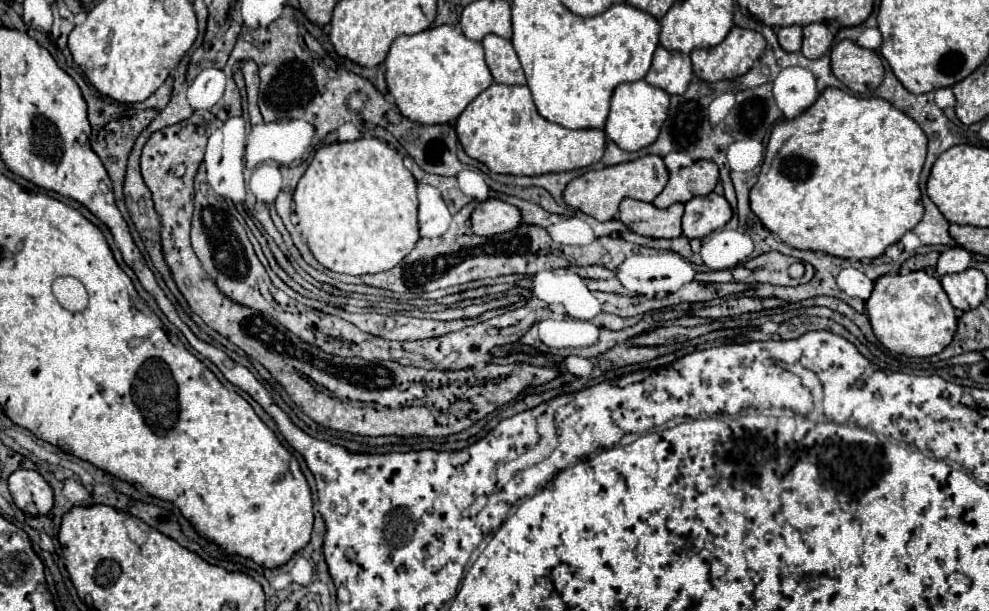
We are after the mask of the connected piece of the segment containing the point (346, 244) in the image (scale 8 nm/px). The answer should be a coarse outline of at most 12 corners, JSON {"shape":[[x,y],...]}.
{"shape":[[374,136],[318,148],[294,190],[332,272],[420,238],[416,180]]}

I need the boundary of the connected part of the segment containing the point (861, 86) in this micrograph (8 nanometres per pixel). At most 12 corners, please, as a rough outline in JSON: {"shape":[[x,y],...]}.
{"shape":[[852,40],[834,44],[832,72],[872,94],[884,78],[878,54]]}

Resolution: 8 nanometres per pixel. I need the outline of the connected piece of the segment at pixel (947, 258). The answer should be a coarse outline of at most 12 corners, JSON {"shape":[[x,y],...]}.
{"shape":[[960,246],[938,258],[936,276],[954,274],[970,266],[972,254]]}

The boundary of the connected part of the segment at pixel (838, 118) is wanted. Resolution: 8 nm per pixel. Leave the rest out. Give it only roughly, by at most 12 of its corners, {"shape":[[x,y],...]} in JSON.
{"shape":[[826,88],[770,134],[752,212],[874,260],[924,214],[928,140]]}

